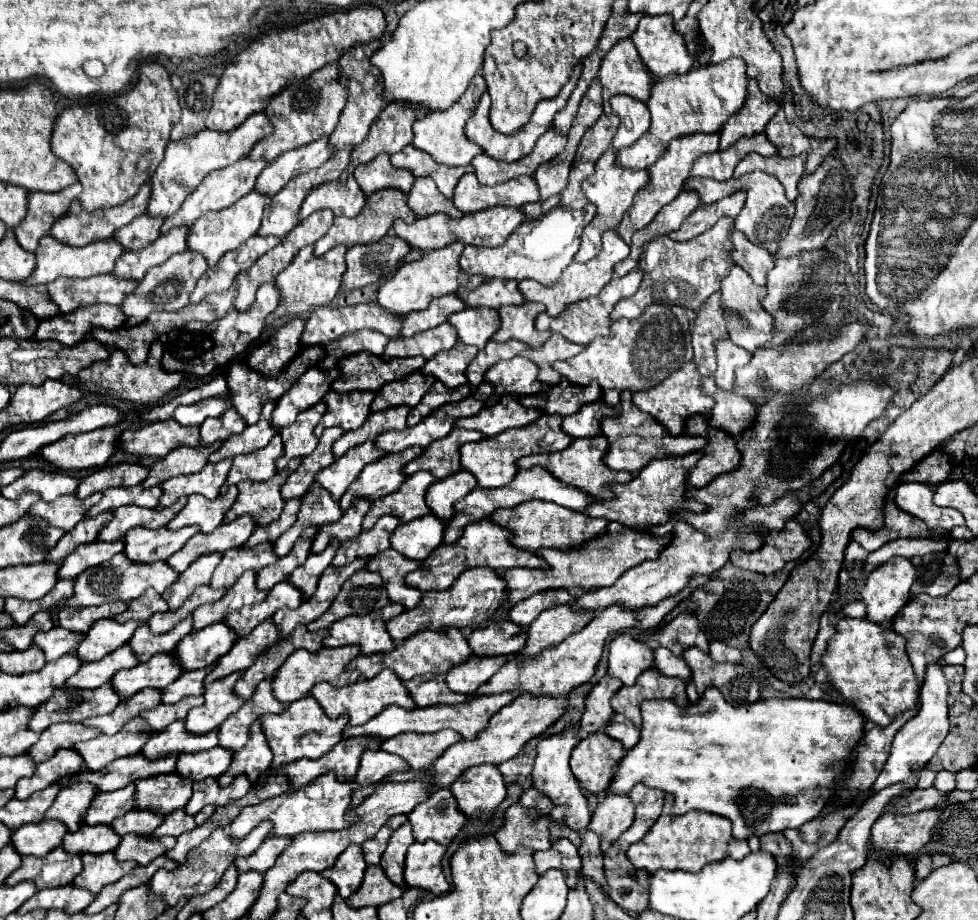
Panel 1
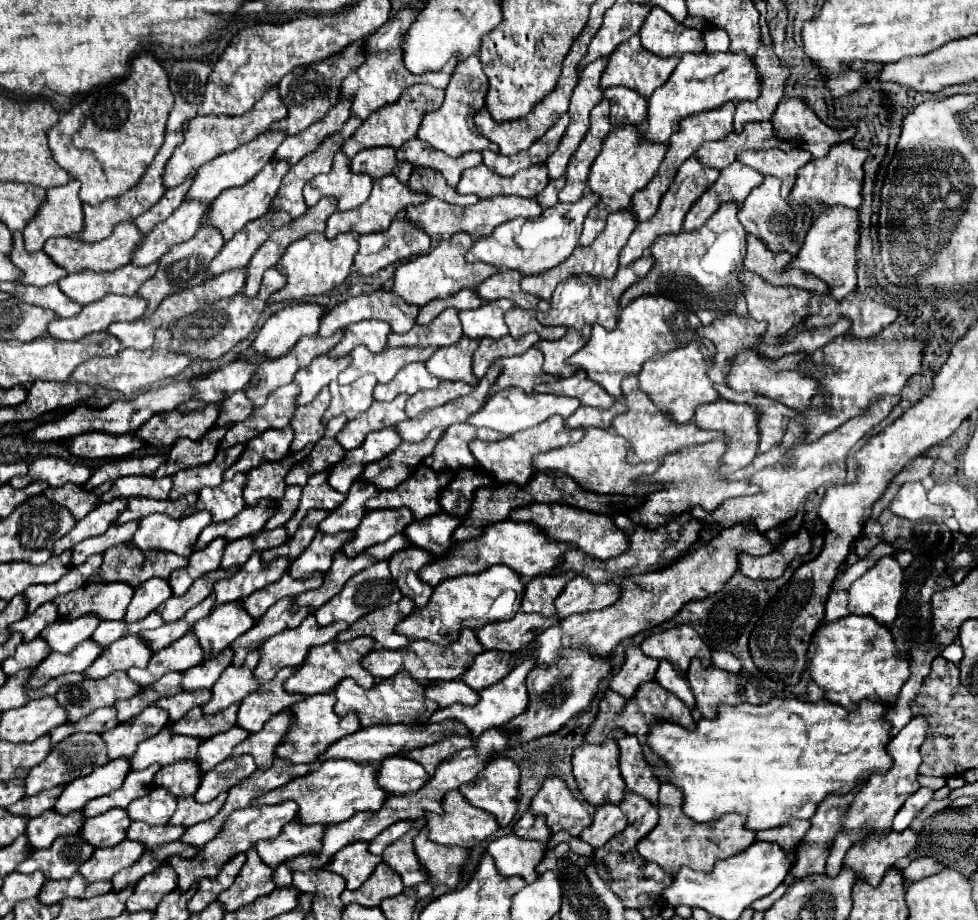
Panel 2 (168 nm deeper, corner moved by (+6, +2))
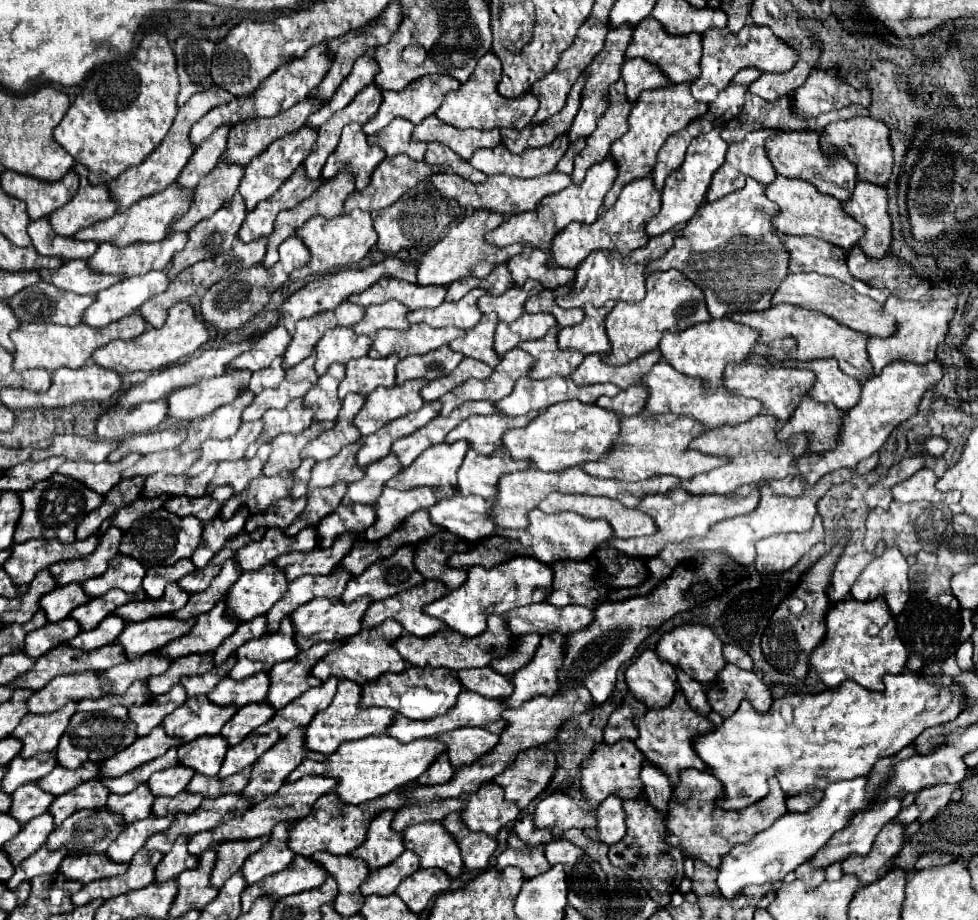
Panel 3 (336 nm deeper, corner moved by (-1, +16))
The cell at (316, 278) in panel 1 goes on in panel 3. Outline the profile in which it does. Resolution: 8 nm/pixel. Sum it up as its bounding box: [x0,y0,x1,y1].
[297,210,377,276]

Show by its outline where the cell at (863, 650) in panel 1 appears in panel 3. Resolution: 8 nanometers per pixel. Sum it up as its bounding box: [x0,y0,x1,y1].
[809,600,907,692]

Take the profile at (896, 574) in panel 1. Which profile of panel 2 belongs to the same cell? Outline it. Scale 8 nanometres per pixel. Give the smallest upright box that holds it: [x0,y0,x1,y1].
[848,556,902,624]

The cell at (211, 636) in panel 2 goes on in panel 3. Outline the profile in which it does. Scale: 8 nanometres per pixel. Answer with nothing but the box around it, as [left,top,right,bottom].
[227,564,287,622]

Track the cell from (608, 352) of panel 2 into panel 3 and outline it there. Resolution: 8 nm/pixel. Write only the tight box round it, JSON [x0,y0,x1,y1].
[603,270,711,366]

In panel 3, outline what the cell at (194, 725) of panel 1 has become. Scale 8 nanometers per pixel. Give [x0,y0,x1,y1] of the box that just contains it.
[229,618,299,680]

